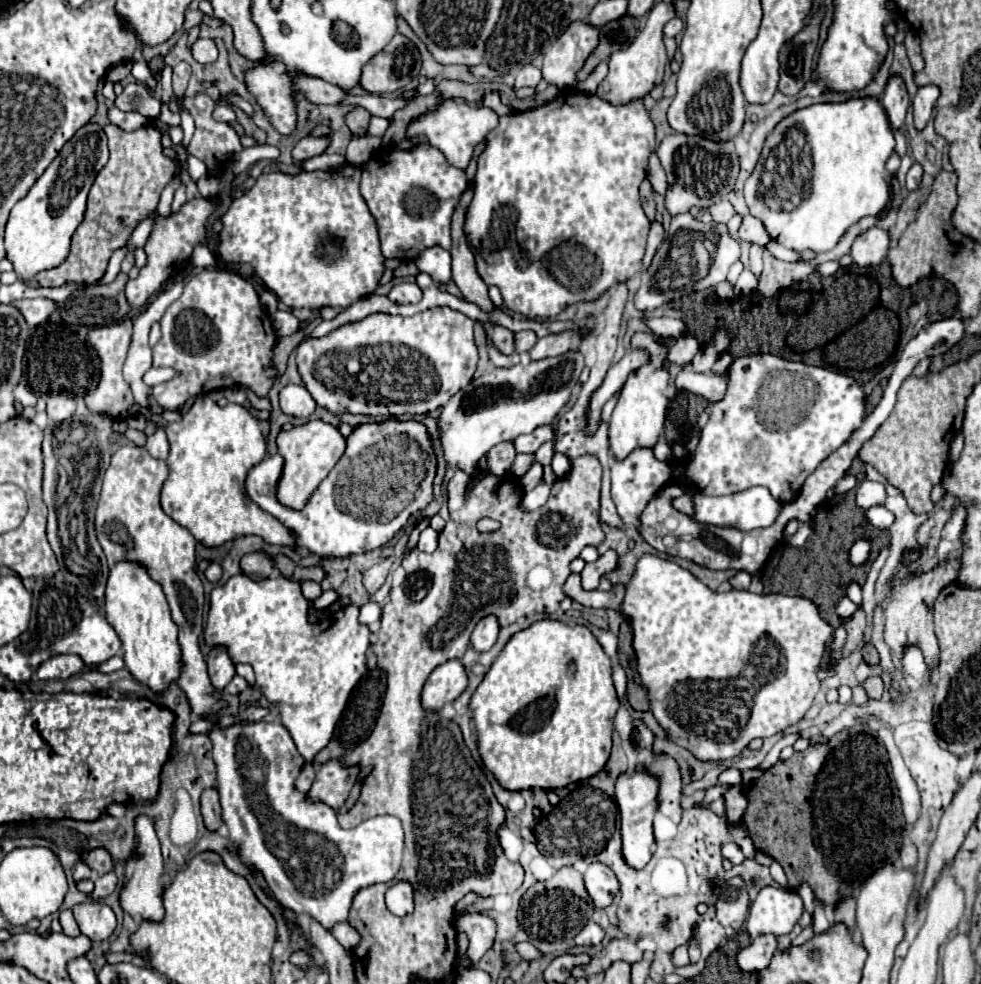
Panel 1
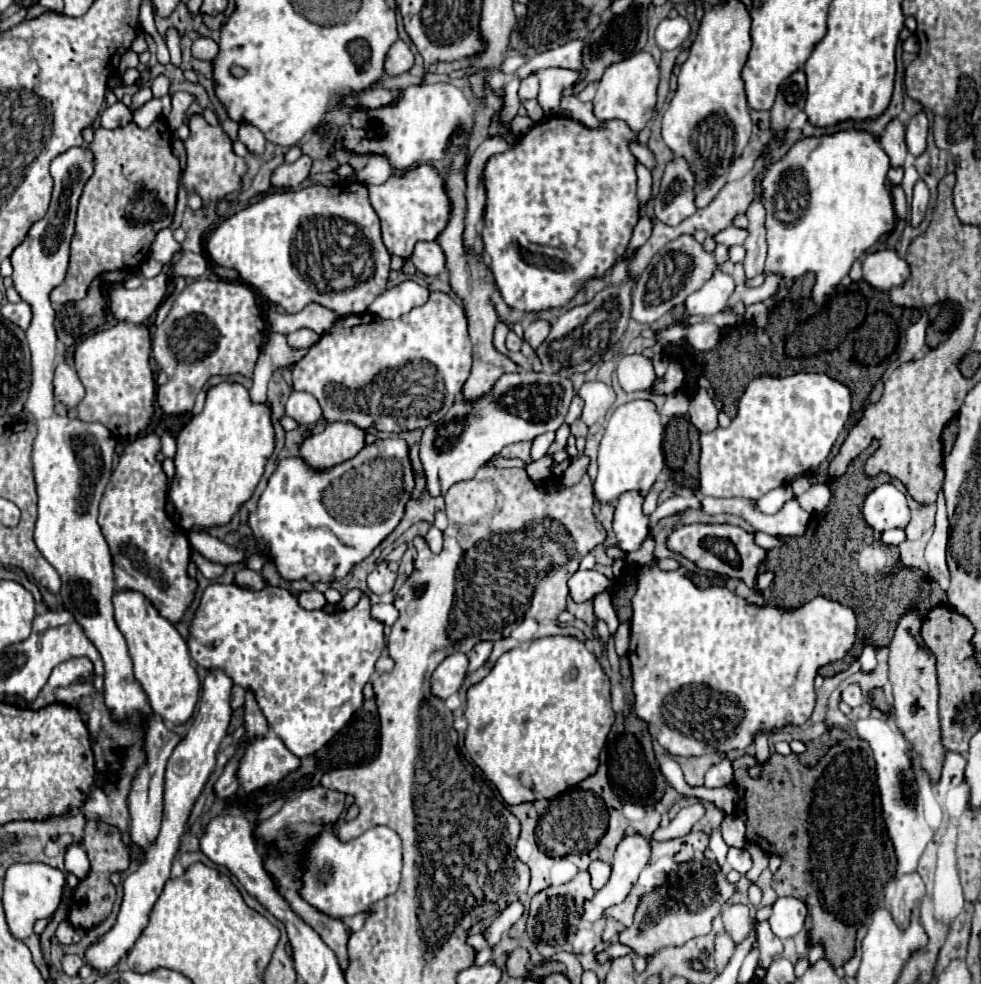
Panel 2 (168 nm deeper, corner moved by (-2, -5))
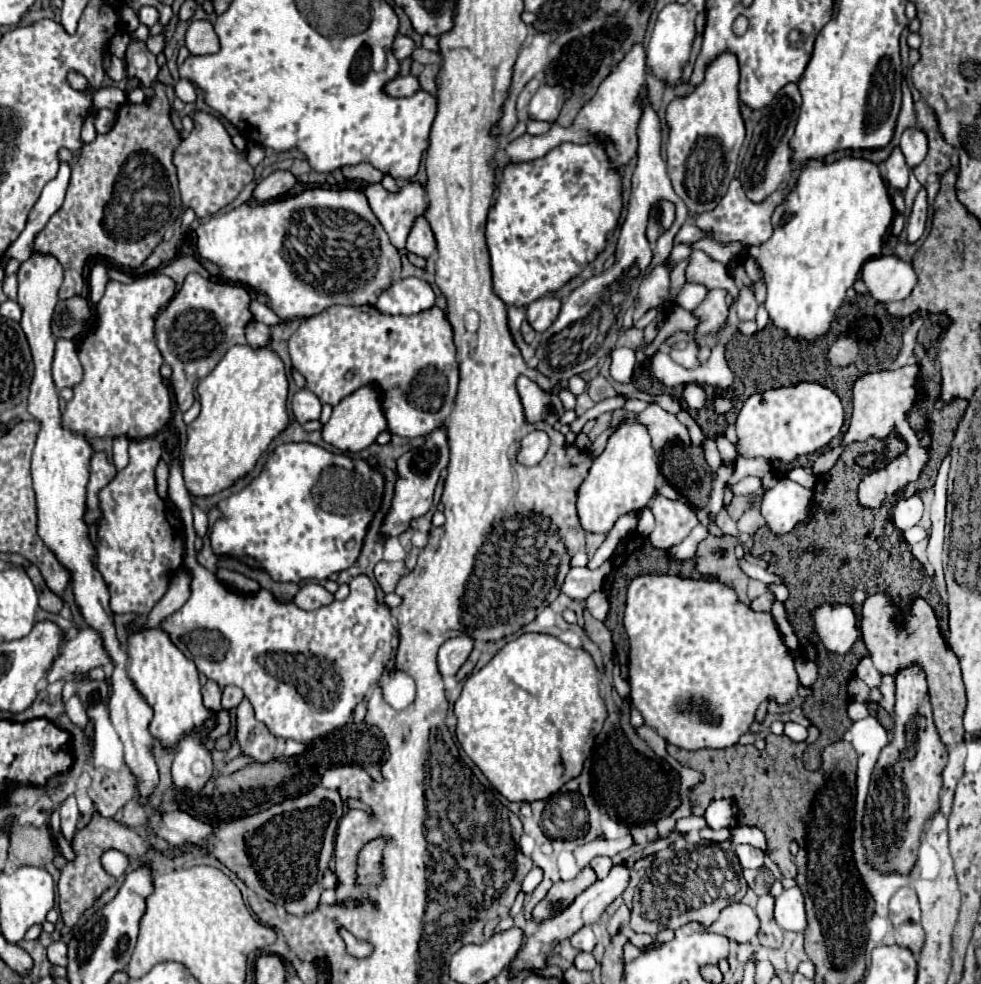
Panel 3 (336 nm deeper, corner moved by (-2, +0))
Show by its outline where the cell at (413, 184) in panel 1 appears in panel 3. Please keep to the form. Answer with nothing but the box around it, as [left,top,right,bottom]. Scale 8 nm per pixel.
[364,180,428,250]

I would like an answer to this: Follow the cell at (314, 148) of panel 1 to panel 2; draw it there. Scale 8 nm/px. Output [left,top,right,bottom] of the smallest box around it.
[272,155,312,187]

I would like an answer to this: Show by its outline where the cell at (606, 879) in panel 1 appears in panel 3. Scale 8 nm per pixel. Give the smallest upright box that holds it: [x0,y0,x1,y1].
[590,856,614,880]

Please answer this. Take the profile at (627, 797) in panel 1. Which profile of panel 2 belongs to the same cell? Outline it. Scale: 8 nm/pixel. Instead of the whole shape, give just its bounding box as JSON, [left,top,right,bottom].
[582,835,650,923]

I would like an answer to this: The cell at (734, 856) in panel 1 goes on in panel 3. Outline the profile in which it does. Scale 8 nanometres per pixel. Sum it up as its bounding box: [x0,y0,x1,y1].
[734,844,764,868]

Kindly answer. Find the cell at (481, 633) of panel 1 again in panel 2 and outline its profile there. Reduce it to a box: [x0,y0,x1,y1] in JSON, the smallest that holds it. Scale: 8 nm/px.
[468,641,492,673]

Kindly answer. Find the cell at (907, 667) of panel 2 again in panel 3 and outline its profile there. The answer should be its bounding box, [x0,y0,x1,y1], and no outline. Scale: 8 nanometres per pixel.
[864,664,948,872]

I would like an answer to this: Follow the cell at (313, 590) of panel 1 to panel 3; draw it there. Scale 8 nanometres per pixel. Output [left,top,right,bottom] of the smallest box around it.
[294,584,334,610]

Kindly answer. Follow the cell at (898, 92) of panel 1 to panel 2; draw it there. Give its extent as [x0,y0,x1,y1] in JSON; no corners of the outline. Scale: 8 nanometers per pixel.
[880,119,908,167]

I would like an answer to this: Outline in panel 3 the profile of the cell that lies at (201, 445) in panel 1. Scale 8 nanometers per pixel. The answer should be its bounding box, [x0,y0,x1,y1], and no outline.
[182,346,288,496]

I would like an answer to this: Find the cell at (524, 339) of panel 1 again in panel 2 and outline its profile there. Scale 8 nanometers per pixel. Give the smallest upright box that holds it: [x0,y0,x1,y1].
[524,319,550,349]

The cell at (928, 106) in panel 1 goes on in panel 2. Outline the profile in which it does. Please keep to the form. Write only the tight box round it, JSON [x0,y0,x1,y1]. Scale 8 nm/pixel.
[906,113,928,157]

